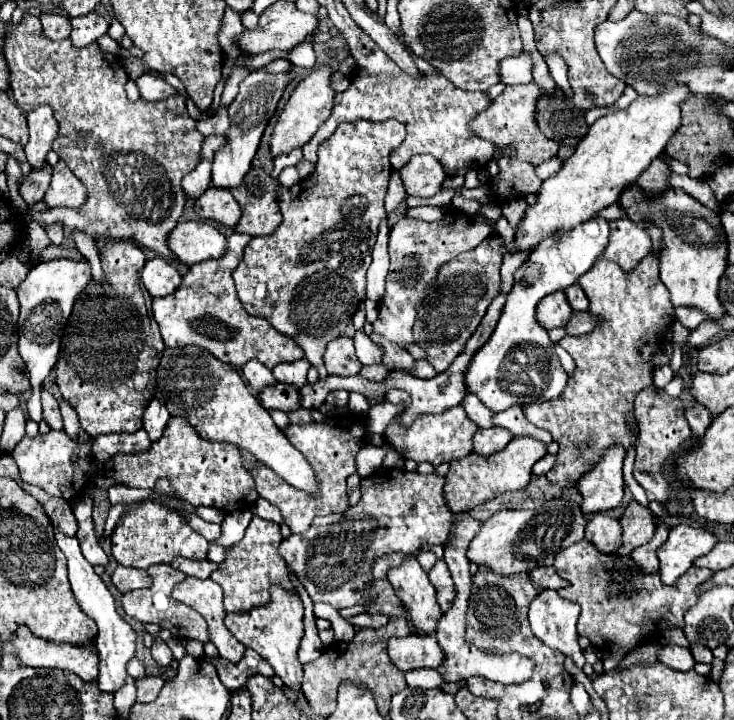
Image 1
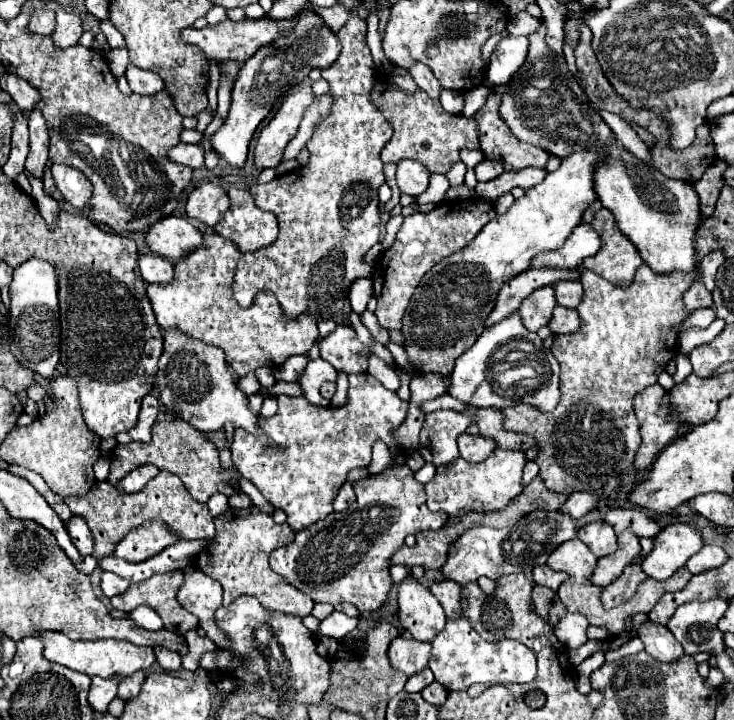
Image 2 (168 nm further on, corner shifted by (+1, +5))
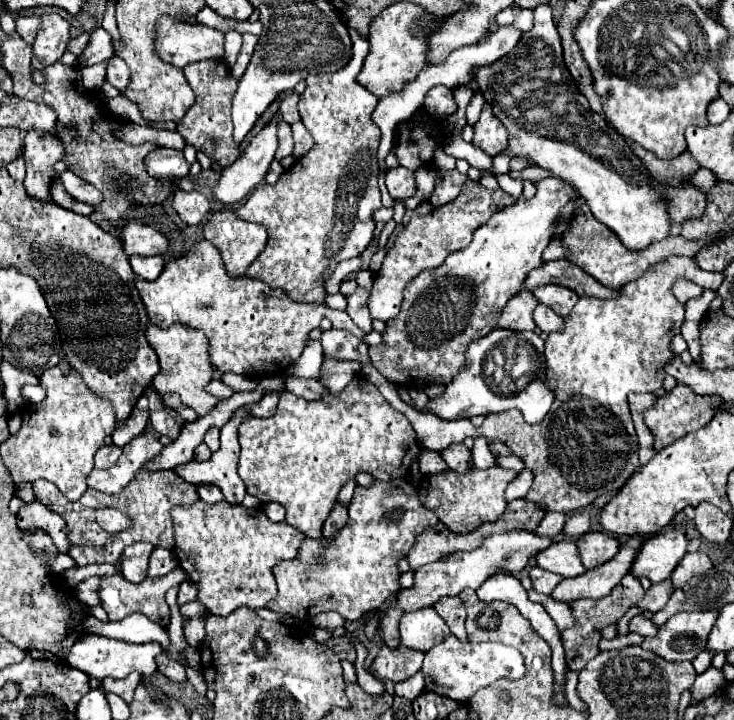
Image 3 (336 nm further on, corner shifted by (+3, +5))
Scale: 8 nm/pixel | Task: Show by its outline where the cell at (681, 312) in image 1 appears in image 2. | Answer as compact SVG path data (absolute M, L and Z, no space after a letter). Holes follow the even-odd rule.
M693 283L685 295L683 295L683 303L685 303L685 309L689 313L697 311L697 309L703 309L703 307L713 307L713 299L711 299L711 293L705 289L703 283Z

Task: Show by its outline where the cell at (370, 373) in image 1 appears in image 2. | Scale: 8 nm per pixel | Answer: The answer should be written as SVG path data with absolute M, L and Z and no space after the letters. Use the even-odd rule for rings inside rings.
M369 373L349 375L349 399L343 407L313 405L304 396L277 395L277 401L279 411L275 413L275 417L259 421L263 431L277 443L275 448L268 445L270 443L251 439L251 435L243 431L235 431L231 455L233 465L239 469L239 473L245 479L249 479L275 509L283 509L287 513L287 523L293 531L301 531L333 511L333 499L339 493L341 485L345 483L347 473L355 467L367 467L371 463L371 445L375 439L383 439L391 447L391 451L395 453L395 461L399 465L405 463L405 457L399 451L399 447L391 443L391 427L405 419L409 403L401 401L395 391L385 389L383 383Z

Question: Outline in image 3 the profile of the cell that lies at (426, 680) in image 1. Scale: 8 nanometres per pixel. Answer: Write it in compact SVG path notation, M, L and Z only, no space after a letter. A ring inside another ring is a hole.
M417 673L417 675L409 677L407 681L397 683L397 685L395 685L395 693L397 693L399 697L405 697L405 699L413 701L413 699L415 699L415 697L417 697L417 695L423 691L423 687L425 687L423 675L421 675L421 673Z

